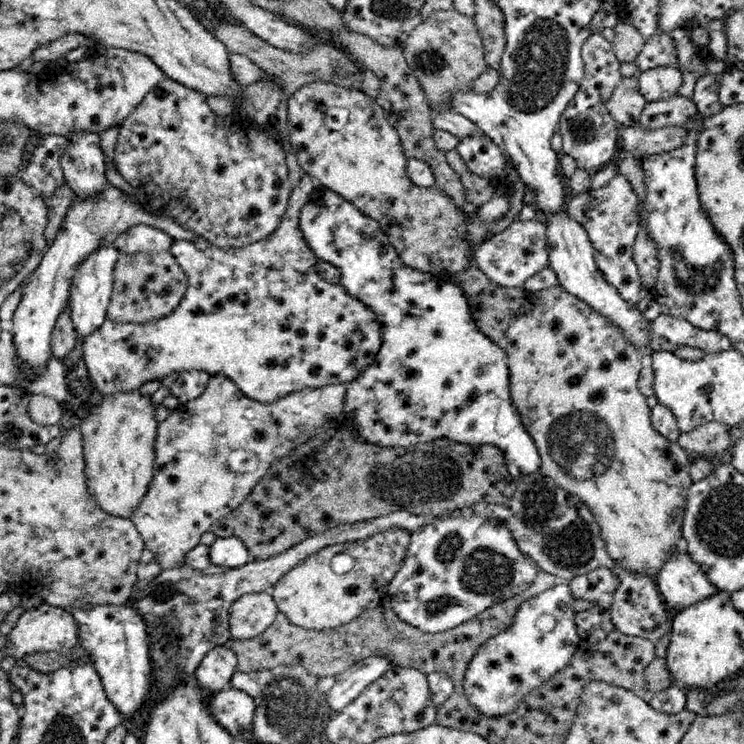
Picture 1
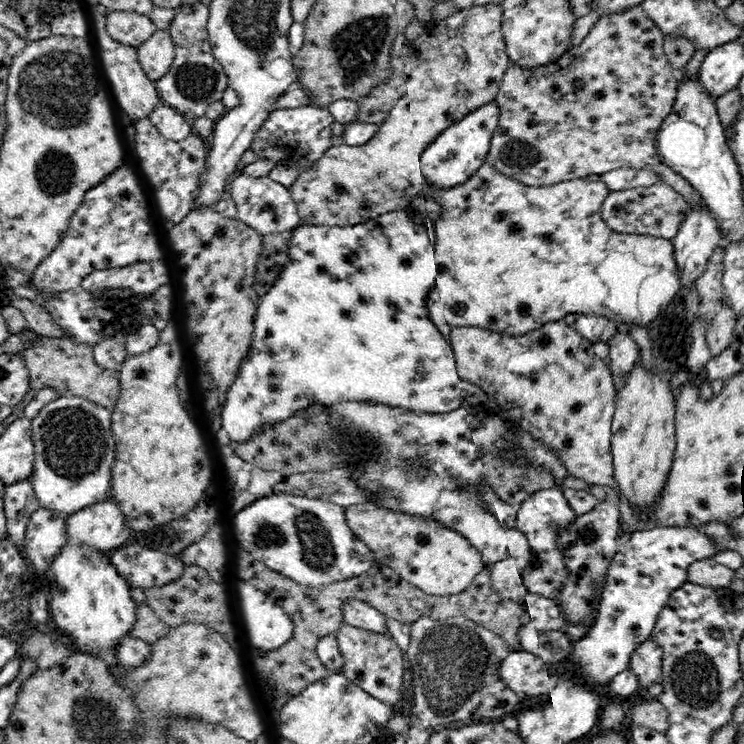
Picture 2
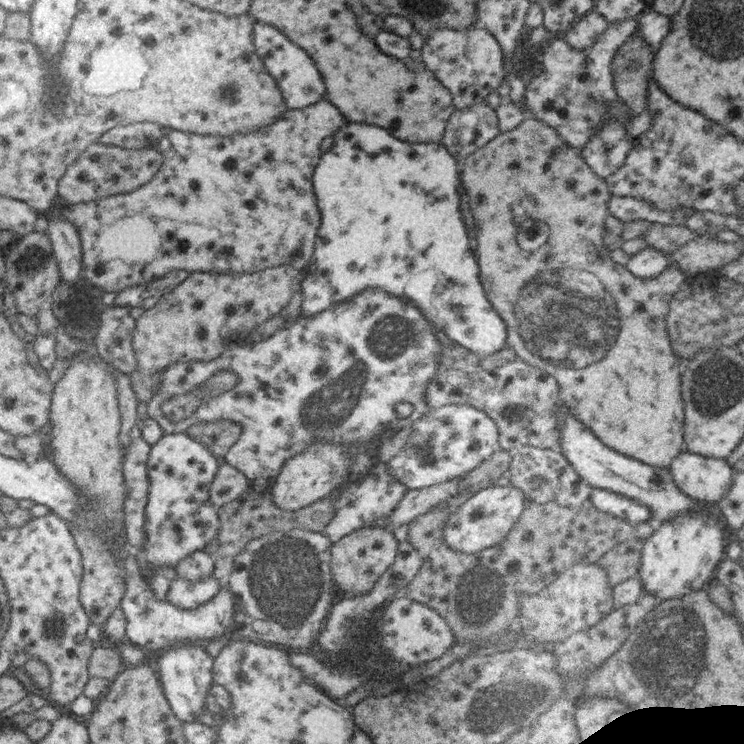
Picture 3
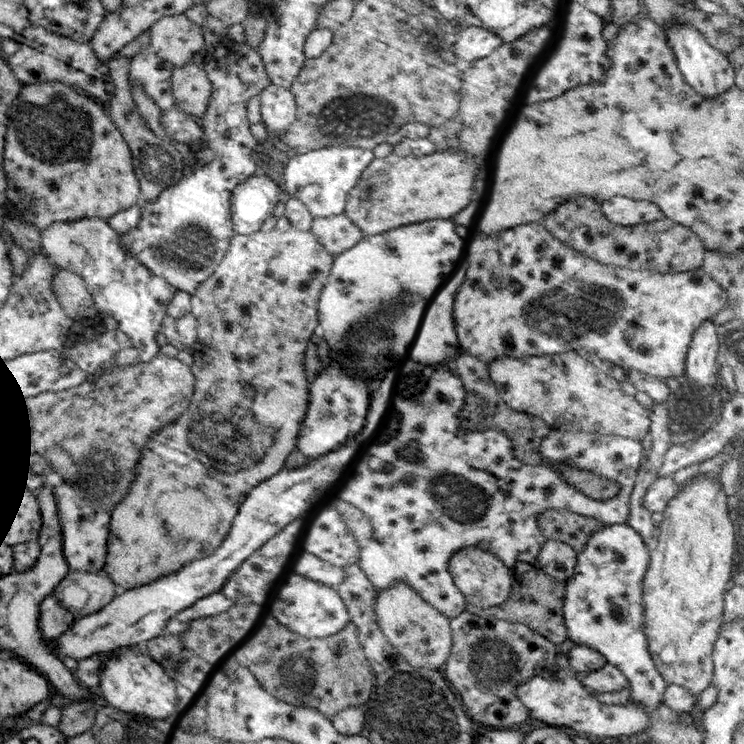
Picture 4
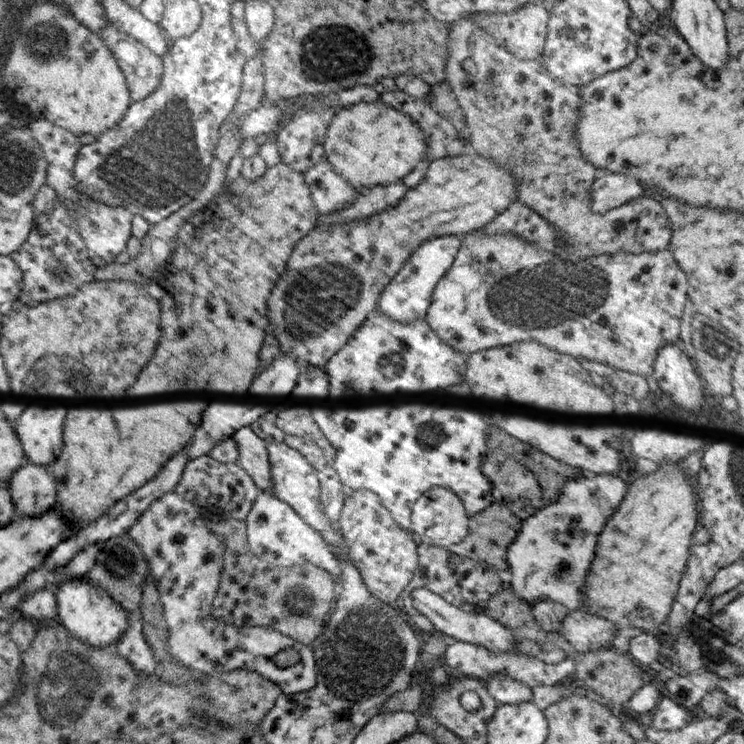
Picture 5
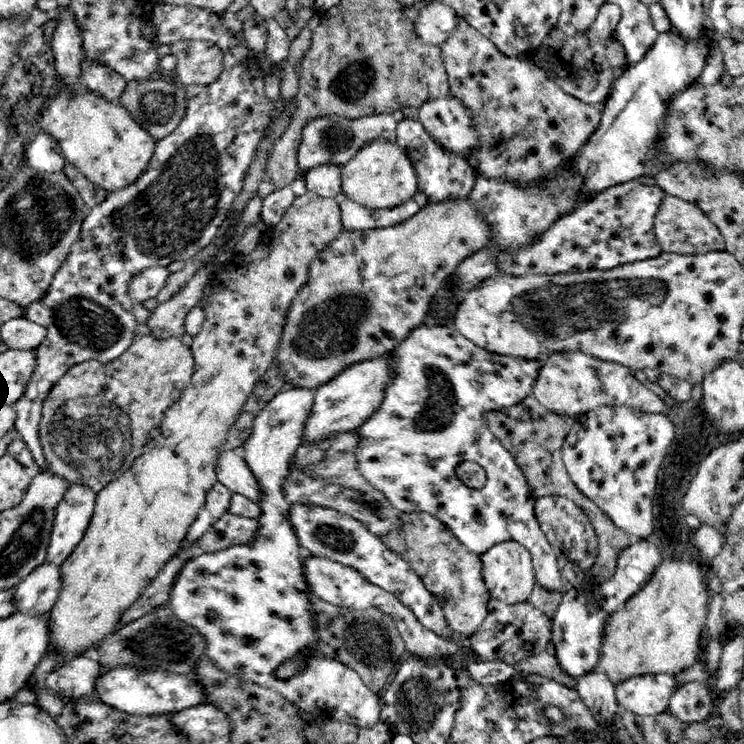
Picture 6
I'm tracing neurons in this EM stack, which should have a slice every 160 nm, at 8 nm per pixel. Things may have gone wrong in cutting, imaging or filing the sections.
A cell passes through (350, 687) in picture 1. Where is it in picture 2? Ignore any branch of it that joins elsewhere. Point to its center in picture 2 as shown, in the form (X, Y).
(360, 614)

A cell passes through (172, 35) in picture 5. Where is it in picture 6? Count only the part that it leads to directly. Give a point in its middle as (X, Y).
(200, 65)

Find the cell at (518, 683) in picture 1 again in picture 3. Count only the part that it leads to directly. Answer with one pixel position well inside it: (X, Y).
(488, 516)

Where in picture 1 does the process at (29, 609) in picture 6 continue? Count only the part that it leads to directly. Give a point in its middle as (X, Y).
(681, 583)

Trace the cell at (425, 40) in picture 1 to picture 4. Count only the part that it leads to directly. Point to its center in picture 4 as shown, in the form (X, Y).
(379, 76)

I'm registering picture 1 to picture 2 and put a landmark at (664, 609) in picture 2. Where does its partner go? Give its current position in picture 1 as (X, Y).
(92, 670)

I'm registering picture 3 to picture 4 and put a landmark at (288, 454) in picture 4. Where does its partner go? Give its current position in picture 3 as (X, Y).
(514, 351)

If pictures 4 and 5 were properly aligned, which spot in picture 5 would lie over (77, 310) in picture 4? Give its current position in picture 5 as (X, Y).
(47, 222)

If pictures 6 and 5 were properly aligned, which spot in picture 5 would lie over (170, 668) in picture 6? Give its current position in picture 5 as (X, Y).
(121, 612)

